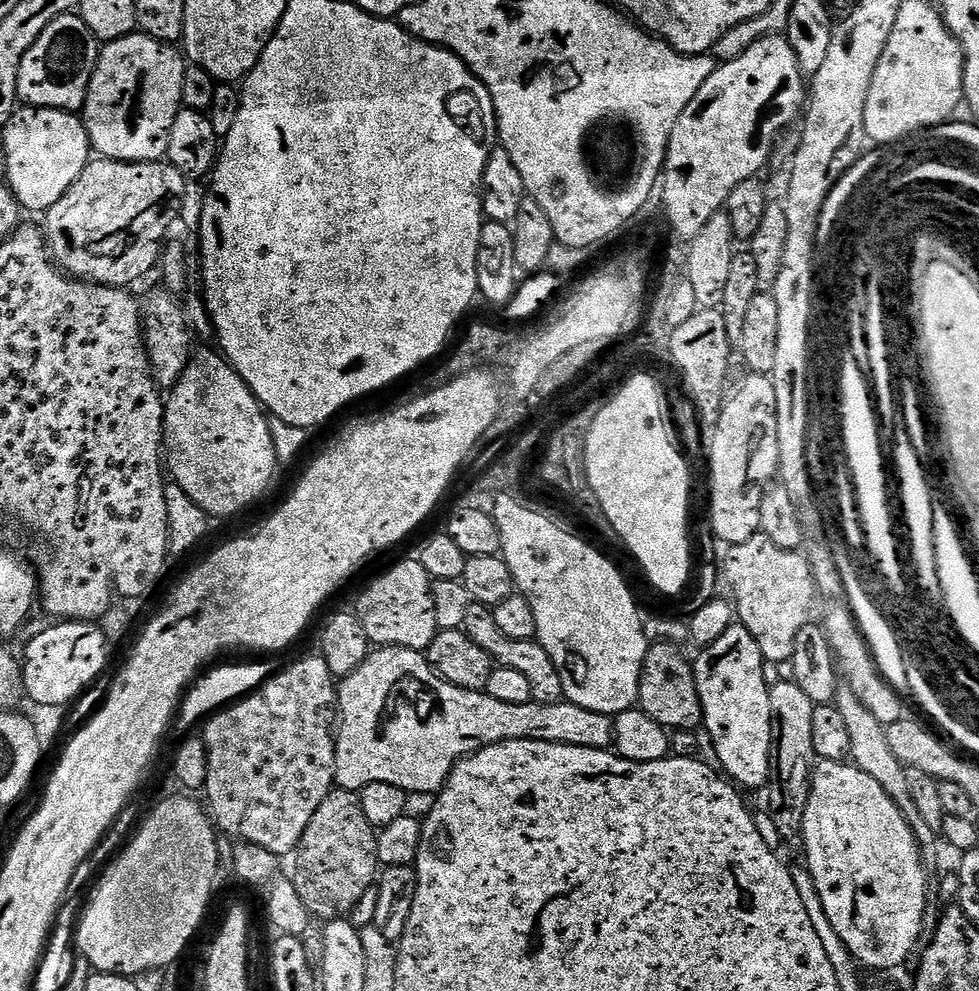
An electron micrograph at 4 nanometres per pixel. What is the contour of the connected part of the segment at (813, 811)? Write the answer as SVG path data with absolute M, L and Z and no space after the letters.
M820 760L816 767L812 769L812 789L810 790L810 802L806 806L803 840L804 852L808 855L806 867L808 873L814 878L814 886L822 898L826 918L830 918L830 926L834 926L834 934L838 934L838 938L842 938L842 942L850 950L852 957L856 959L857 965L864 967L865 964L868 968L896 968L908 955L917 951L916 943L923 931L923 916L926 914L927 902L930 899L930 893L928 893L930 872L924 867L920 844L916 840L908 820L903 816L903 810L891 800L890 794L870 774L864 773L852 762Z

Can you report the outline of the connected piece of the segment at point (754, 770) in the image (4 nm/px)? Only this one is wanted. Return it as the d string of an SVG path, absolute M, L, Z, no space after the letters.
M734 622L726 634L718 638L718 642L707 645L701 652L704 653L700 657L695 657L694 667L698 696L704 711L703 731L708 731L712 748L720 759L719 767L726 773L727 779L744 790L760 788L767 780L769 783L774 772L774 721L770 710L769 686L763 673L765 658L762 650L754 640L754 634L746 630L743 624Z

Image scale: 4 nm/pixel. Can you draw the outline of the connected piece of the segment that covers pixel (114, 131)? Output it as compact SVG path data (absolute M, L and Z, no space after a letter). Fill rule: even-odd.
M139 30L131 36L107 41L101 47L82 109L82 119L93 153L105 160L129 160L135 164L163 161L168 154L170 126L174 126L174 118L182 107L185 67L186 60L179 47L156 40L153 36L145 36Z

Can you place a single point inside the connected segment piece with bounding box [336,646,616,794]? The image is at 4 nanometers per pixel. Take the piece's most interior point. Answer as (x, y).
(399, 722)

